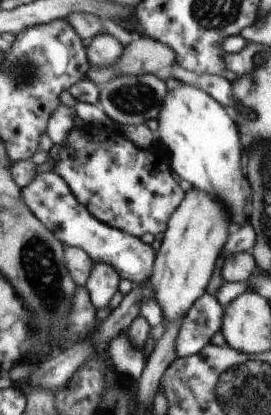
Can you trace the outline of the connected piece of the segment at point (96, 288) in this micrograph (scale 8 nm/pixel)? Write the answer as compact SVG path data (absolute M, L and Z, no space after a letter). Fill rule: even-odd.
M96 262L93 264L92 272L86 282L86 288L98 310L107 308L112 296L119 290L118 271L106 262Z

